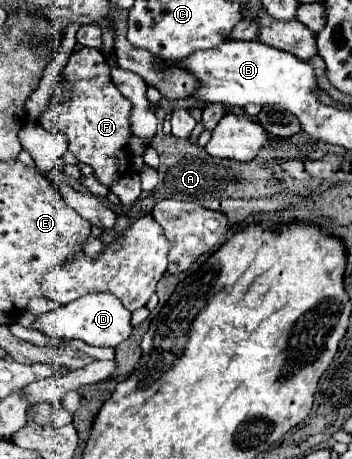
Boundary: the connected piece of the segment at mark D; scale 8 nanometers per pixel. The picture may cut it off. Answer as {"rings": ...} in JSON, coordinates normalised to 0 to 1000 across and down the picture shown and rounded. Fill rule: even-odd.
{"rings":[[[241,641],[224,654],[207,654],[185,667],[156,671],[151,680],[105,688],[99,719],[173,741],[236,741],[259,754],[332,754],[355,741],[366,741],[378,710],[372,710],[372,680],[355,675],[338,649],[321,649],[321,641]]]}

